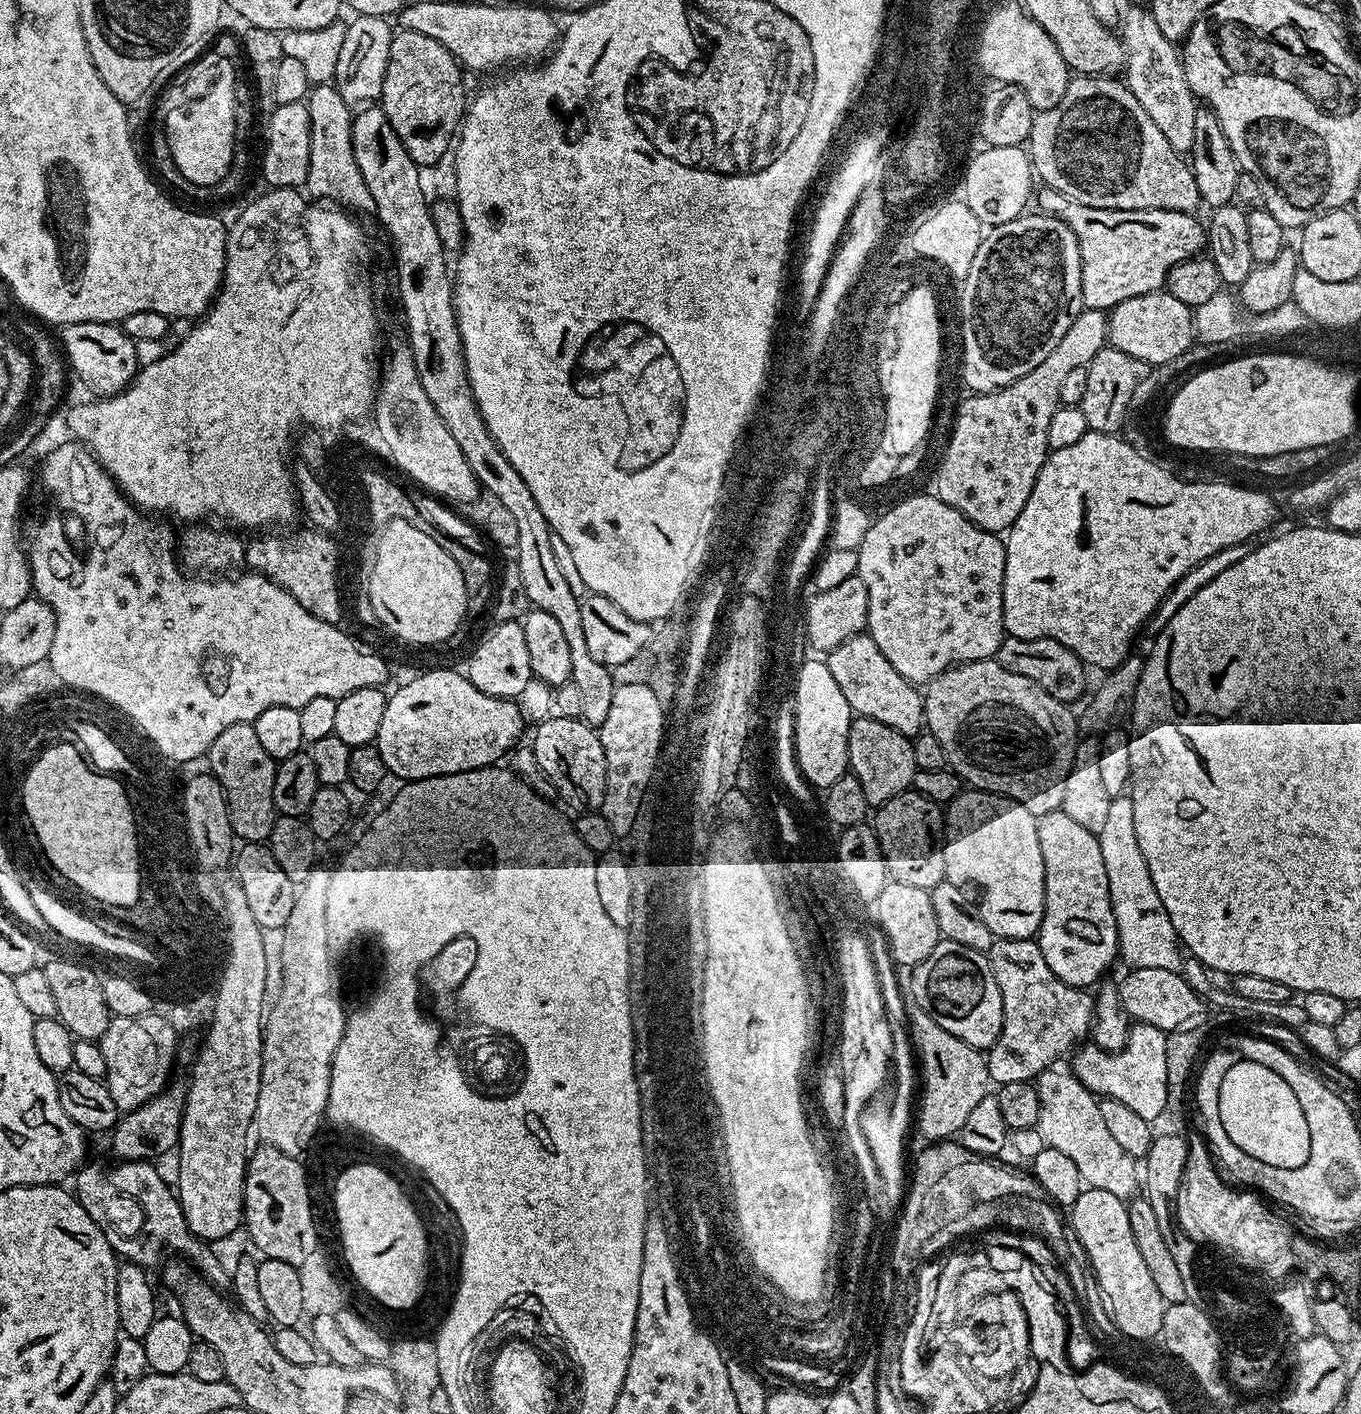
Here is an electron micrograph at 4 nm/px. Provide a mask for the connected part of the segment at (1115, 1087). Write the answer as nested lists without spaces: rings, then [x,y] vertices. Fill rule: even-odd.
[[[1133,1023],[1130,1038],[1121,1052],[1104,1052],[1095,1046],[1087,1047],[1081,1047],[1071,1057],[1073,1060],[1070,1068],[1097,1097],[1122,1102],[1122,1106],[1130,1106],[1134,1114],[1146,1118],[1149,1122],[1156,1122],[1156,1119],[1166,1112],[1166,1033],[1158,1030],[1158,1026]]]

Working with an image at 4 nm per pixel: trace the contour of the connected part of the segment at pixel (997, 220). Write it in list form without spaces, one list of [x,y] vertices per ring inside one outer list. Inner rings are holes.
[[[985,147],[968,164],[964,174],[963,201],[982,226],[991,228],[1023,215],[1032,190],[1034,172],[1031,157],[1023,147]]]

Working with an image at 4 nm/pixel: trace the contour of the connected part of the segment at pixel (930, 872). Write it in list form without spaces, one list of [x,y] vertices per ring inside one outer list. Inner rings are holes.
[[[907,790],[900,792],[875,809],[876,837],[888,867],[888,875],[892,880],[903,882],[905,886],[918,886],[931,890],[944,879],[946,862],[941,864],[926,864],[930,860],[926,846],[928,846],[928,832],[933,832],[935,838],[930,838],[932,848],[941,848],[942,812],[938,805],[928,800],[920,792]]]

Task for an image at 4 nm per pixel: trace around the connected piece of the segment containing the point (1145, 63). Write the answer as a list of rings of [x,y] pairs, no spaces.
[[[1147,7],[1132,8],[1122,16],[1122,39],[1124,41],[1123,79],[1128,89],[1138,98],[1142,110],[1150,114],[1154,126],[1162,130],[1166,142],[1181,154],[1191,153],[1194,146],[1194,118],[1198,101],[1190,90],[1184,73],[1184,61],[1177,45],[1154,22]]]

